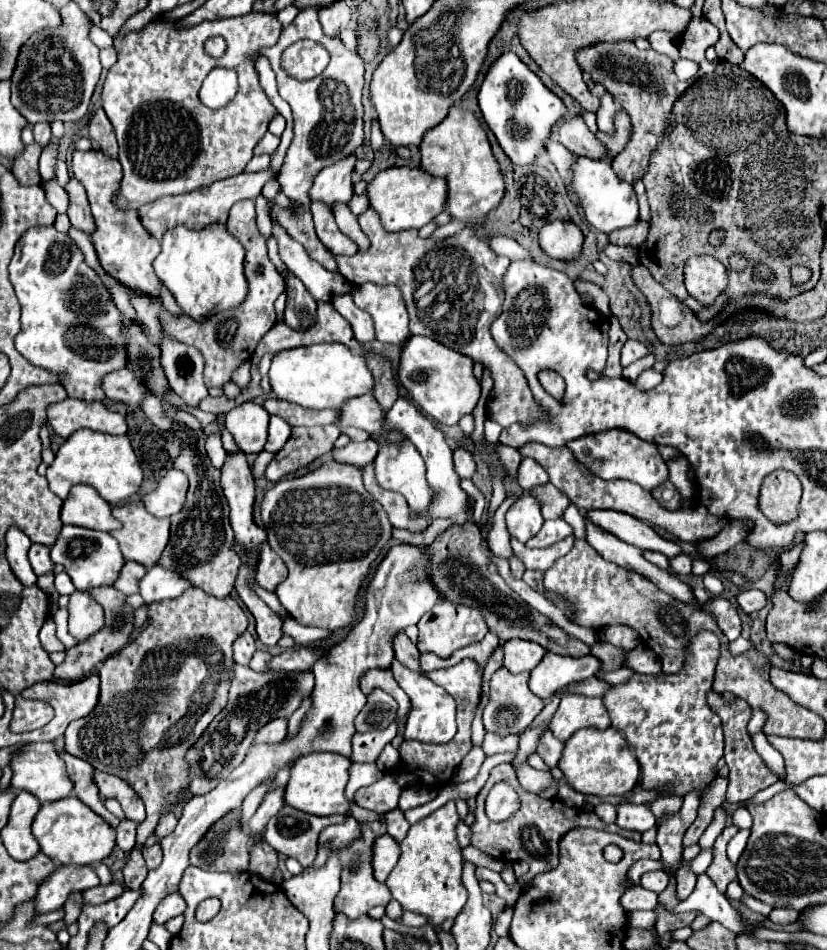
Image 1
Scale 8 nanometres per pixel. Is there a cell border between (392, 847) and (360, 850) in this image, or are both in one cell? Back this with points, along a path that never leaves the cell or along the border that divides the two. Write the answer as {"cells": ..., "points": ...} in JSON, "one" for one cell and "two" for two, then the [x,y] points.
{"cells":"two","points":[[377,836],[371,850],[371,864],[373,867],[374,877],[379,882],[385,882]]}

